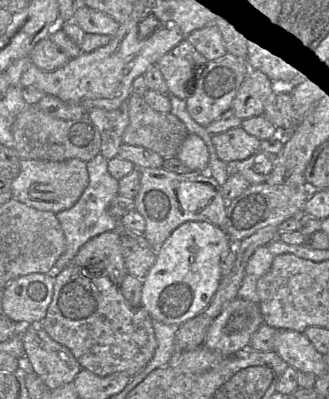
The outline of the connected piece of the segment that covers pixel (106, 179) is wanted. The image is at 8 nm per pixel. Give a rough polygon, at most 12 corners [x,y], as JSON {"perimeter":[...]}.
{"perimeter":[[100,153],[86,162],[86,189],[56,214],[66,249],[53,277],[80,247],[103,232],[119,231],[108,213],[118,180]]}

